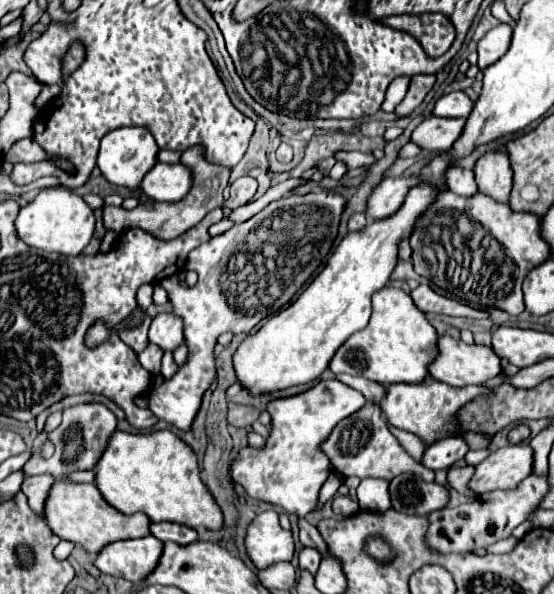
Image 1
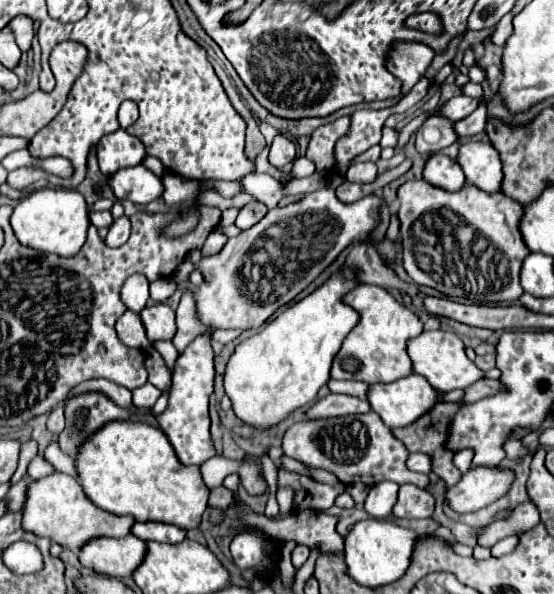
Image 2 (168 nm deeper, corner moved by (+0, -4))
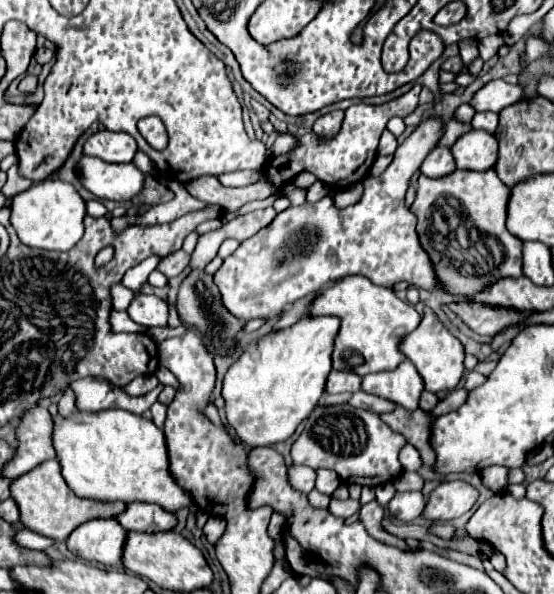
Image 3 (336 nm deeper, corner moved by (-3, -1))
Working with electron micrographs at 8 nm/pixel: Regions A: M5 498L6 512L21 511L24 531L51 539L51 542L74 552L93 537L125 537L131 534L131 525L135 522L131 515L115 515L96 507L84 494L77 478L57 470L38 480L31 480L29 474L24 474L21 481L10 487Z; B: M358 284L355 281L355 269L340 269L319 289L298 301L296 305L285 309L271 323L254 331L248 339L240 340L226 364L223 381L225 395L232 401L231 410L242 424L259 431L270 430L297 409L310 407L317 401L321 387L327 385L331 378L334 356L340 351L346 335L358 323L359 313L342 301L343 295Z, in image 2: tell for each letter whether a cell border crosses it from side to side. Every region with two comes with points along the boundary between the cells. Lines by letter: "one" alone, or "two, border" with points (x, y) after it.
A: two, border (31, 480), (26, 486), (21, 510)
B: one

